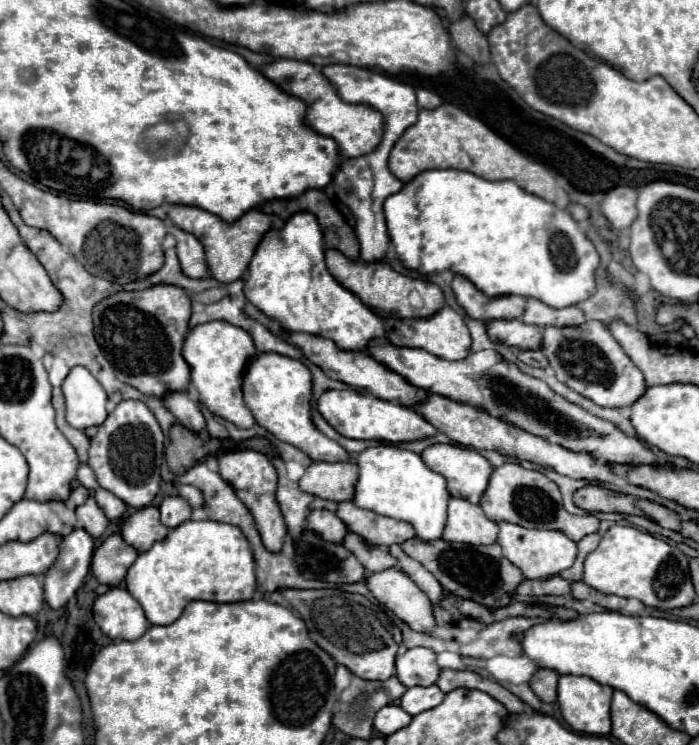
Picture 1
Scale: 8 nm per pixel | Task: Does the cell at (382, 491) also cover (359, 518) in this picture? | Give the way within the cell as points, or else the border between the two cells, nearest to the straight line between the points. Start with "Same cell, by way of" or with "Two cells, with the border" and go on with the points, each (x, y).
Two cells, with the border (354, 502), (354, 505), (362, 509), (373, 511), (384, 517), (391, 517), (396, 519), (396, 521), (410, 523), (414, 527), (417, 536)

